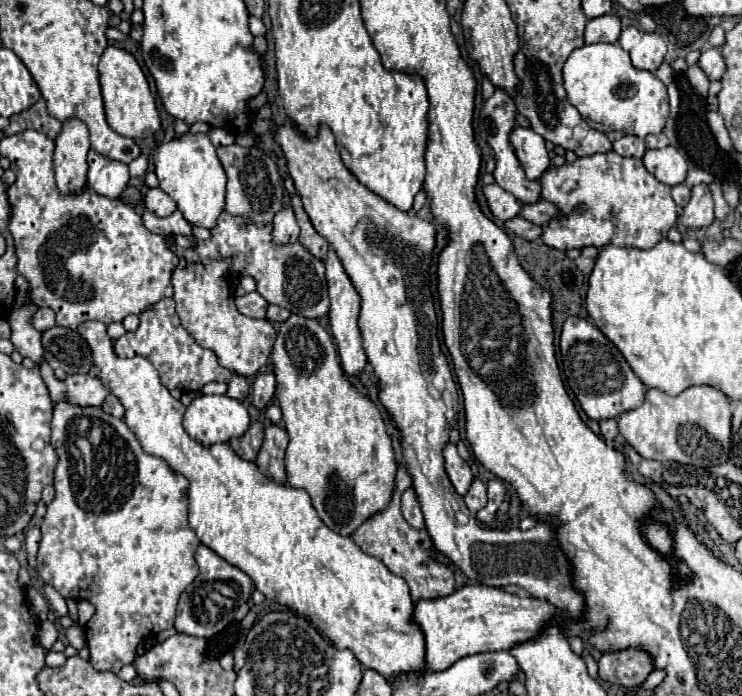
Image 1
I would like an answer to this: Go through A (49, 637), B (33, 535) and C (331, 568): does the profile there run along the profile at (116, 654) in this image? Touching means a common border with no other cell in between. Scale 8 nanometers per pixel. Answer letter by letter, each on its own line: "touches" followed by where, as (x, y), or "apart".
A: apart
B: touches (38, 545)
C: touches (173, 471)

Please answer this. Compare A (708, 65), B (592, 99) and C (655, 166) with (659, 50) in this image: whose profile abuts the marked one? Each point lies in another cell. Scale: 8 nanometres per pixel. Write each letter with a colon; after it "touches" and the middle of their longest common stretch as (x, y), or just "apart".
A: apart
B: touches (630, 59)
C: apart

